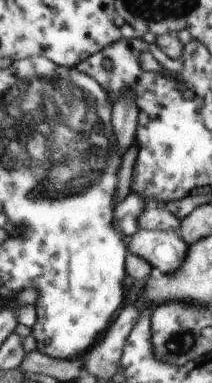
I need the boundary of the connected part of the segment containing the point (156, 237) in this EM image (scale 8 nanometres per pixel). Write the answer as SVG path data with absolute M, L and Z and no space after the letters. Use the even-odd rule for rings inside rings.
M139 230L126 239L127 251L143 258L154 272L173 274L185 260L186 243L173 230Z

